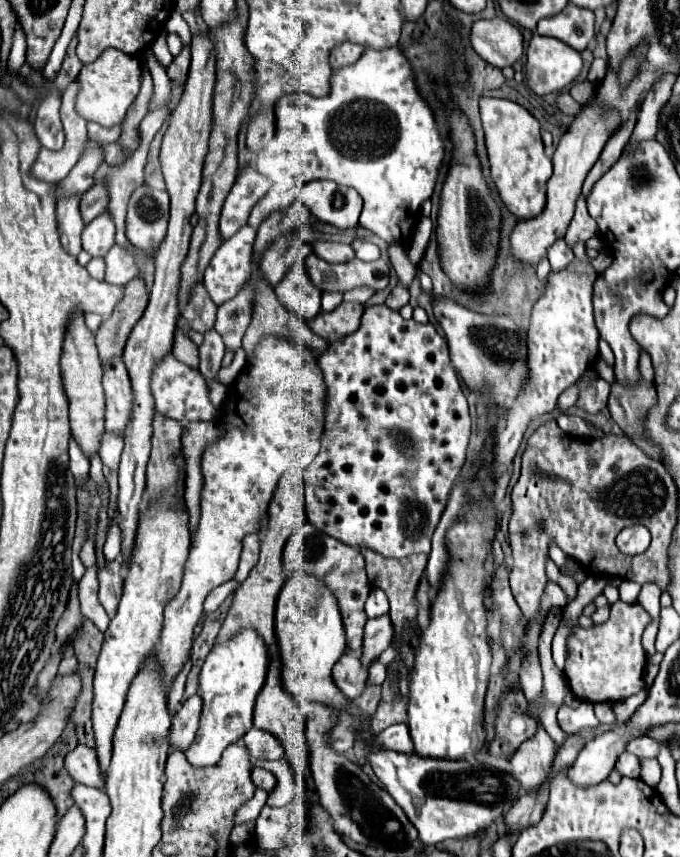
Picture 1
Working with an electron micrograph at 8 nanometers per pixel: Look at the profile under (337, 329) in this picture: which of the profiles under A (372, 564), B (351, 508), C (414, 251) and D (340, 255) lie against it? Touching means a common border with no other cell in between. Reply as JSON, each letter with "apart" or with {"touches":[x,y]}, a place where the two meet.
{"A":"apart","B":{"touches":[351,332]},"C":"apart","D":"apart"}

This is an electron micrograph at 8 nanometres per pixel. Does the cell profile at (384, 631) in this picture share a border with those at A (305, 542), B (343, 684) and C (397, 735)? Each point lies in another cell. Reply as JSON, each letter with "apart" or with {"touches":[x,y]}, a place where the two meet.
{"A":{"touches":[362,638]},"B":{"touches":[362,663]},"C":"apart"}

